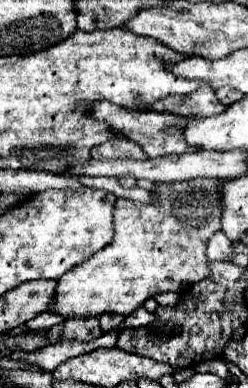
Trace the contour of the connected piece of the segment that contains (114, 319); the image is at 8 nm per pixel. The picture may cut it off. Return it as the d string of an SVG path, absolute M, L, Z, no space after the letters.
M102 315L102 317L100 317L100 323L102 323L102 331L104 331L104 333L118 329L122 321L124 321L122 315Z

